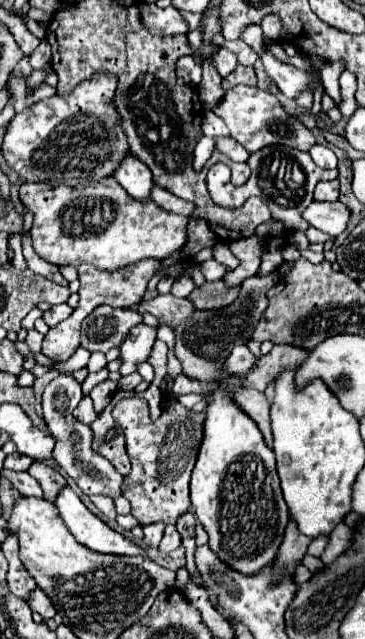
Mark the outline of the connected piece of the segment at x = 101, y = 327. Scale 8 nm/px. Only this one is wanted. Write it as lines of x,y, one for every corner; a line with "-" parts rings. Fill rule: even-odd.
101,305
87,315
81,327
81,347
87,351
107,353
119,347
125,335
143,323
143,315
131,309
117,309
111,305

